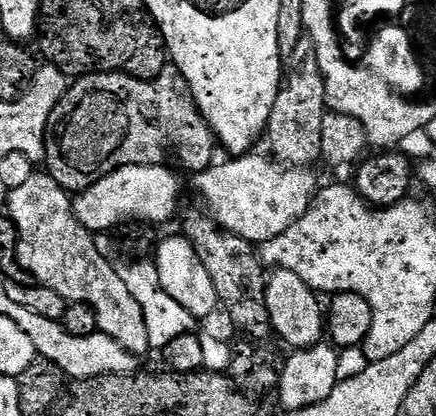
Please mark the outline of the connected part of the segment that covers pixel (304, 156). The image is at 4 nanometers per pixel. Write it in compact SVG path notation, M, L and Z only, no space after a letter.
M303 36L300 44L284 66L282 87L278 89L276 104L272 104L272 116L266 125L265 137L270 138L270 150L275 162L291 168L310 168L322 156L320 135L327 112L326 81L316 56L316 44Z

